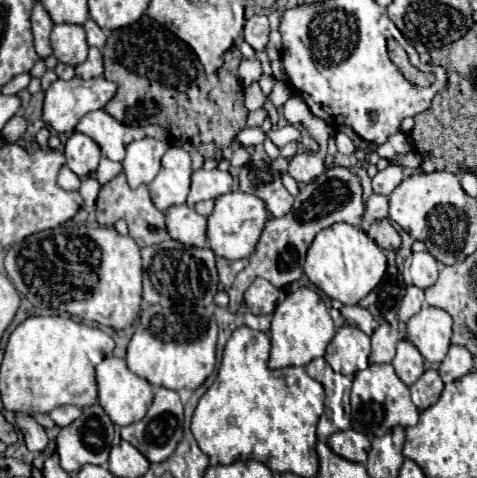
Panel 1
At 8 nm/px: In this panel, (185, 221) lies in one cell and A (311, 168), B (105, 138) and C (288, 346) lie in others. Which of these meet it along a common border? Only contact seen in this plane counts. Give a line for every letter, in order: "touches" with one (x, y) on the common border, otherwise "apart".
A: apart
B: apart
C: apart

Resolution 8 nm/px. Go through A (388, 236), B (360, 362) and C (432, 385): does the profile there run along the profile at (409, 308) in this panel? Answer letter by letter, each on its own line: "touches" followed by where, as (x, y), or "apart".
A: apart
B: apart
C: apart

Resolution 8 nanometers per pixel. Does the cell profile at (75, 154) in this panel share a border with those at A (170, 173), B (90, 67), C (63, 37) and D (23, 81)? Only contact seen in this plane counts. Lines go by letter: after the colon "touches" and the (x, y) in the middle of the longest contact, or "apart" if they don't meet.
A: apart
B: apart
C: apart
D: apart

